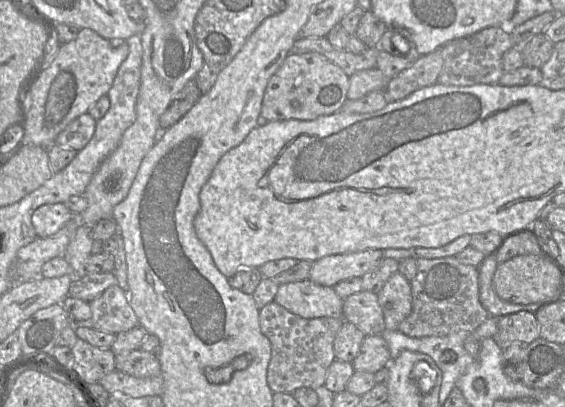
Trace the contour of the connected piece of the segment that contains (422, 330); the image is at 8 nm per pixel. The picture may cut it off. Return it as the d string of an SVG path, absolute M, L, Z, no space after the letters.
M455 256L417 258L417 273L410 281L412 311L397 331L414 338L472 332L490 316L480 302L478 267L460 263Z

